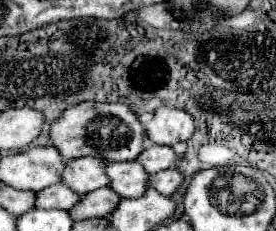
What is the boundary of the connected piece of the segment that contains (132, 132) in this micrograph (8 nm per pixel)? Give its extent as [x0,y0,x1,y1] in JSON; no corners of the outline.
[51,102,147,162]

